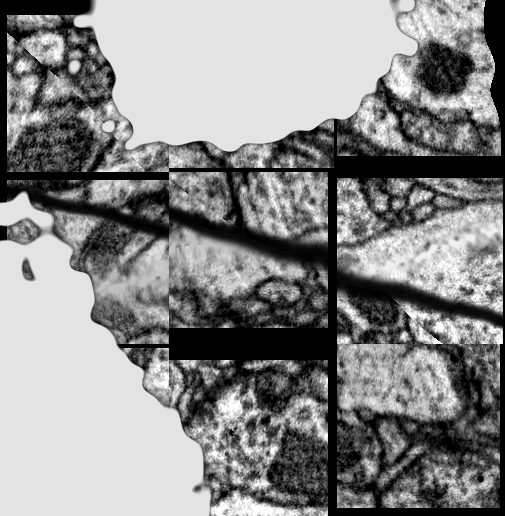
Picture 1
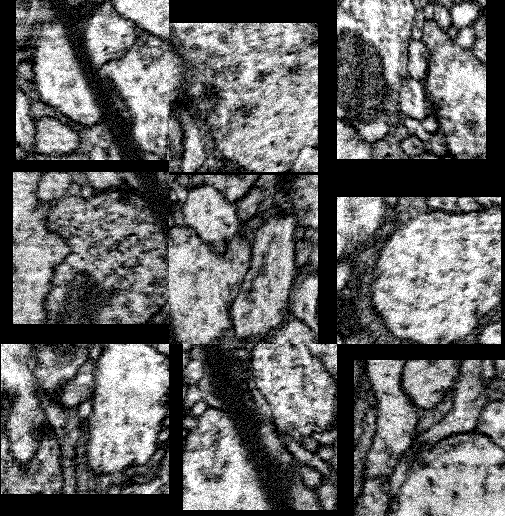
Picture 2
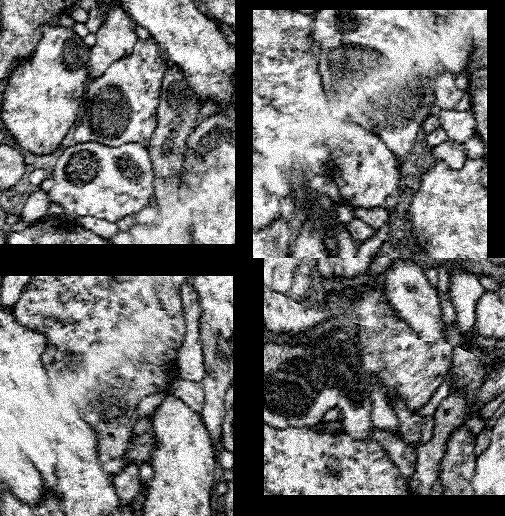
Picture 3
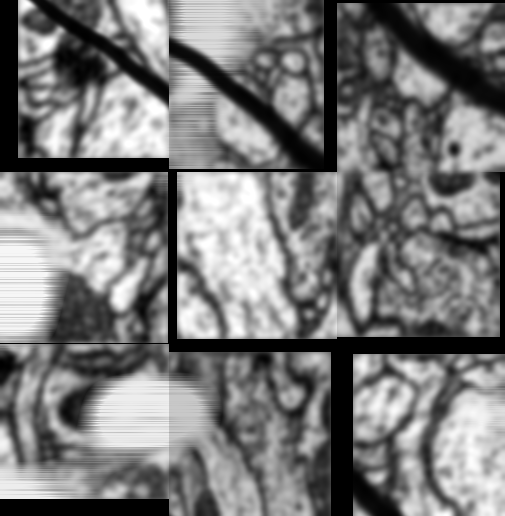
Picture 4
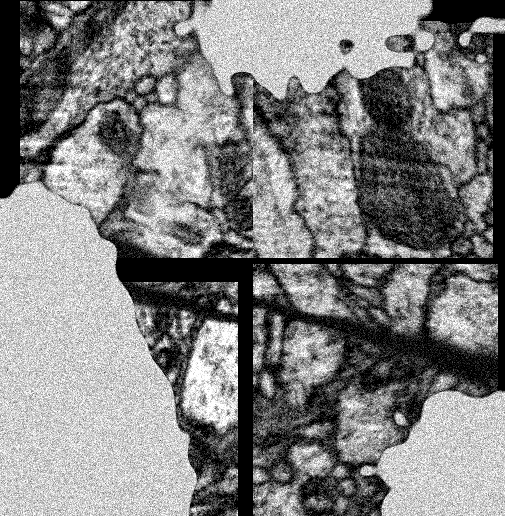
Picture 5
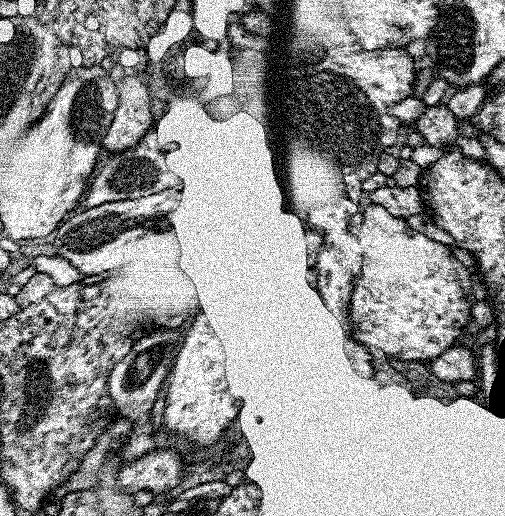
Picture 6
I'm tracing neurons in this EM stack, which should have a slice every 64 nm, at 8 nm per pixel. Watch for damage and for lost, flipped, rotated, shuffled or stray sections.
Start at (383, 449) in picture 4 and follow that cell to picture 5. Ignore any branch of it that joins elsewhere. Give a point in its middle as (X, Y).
(369, 294)

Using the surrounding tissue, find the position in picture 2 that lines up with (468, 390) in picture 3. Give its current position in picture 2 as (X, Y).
(368, 441)

